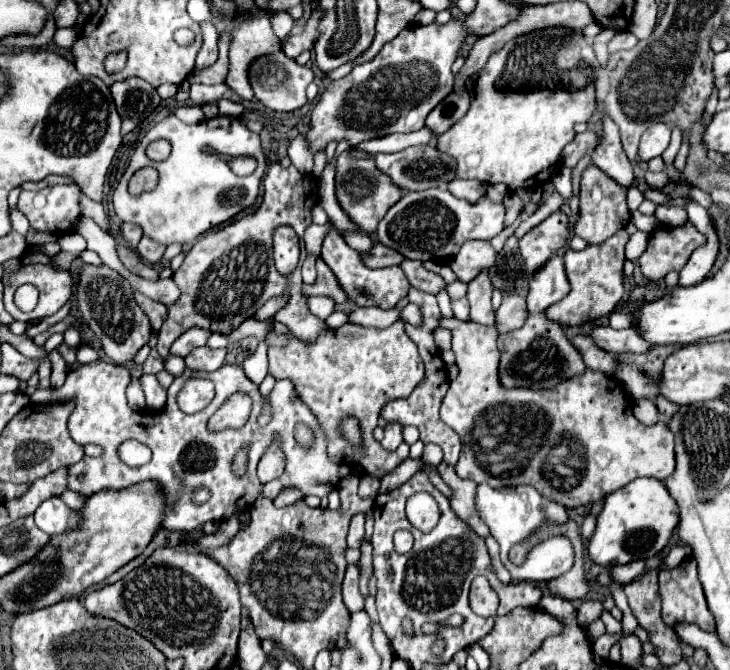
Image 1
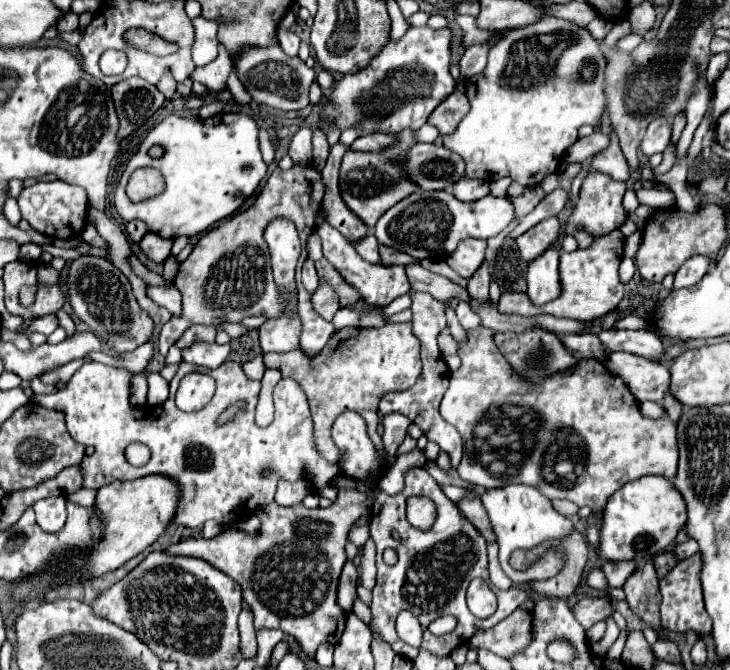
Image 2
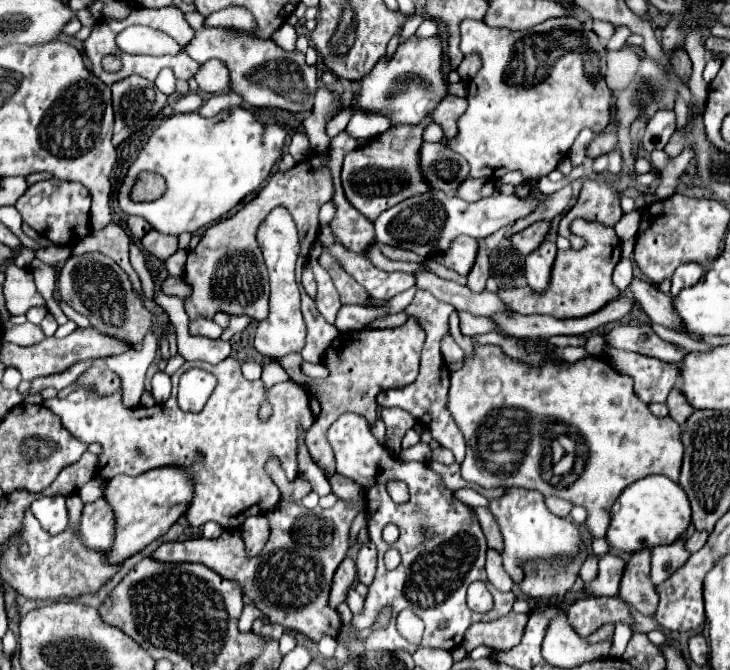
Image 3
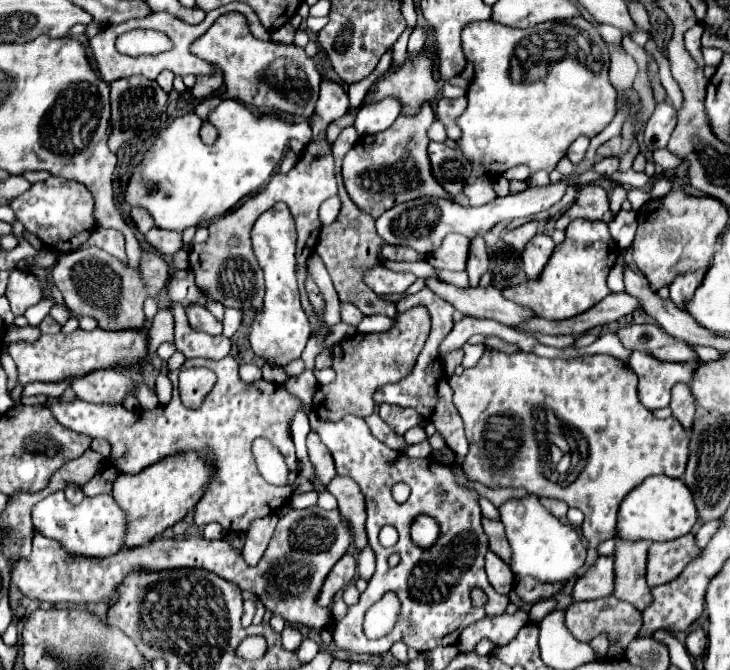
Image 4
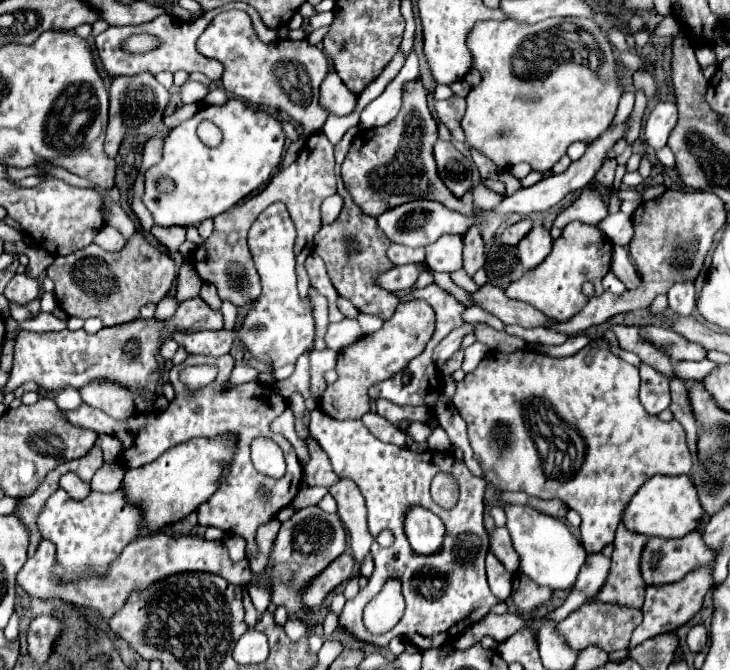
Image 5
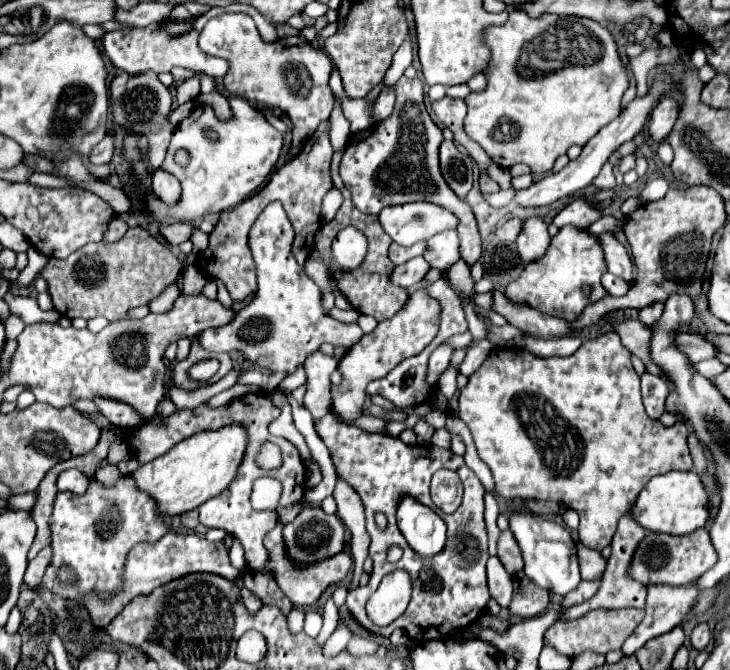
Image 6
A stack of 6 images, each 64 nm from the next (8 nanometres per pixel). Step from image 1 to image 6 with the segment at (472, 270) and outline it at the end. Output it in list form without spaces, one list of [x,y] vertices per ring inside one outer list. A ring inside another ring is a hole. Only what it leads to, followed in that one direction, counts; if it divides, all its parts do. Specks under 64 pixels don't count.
[[[440,232],[440,236],[434,236],[432,240],[428,240],[424,258],[430,264],[430,268],[446,272],[446,270],[450,270],[452,264],[456,264],[460,260],[458,246],[460,244],[458,244],[456,232]]]

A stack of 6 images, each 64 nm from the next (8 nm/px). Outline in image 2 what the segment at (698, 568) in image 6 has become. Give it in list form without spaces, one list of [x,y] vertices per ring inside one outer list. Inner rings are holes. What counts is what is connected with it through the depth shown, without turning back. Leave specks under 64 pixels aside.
[[[670,552],[660,554],[660,556],[654,560],[654,566],[656,566],[658,578],[660,578],[660,576],[666,576],[666,574],[668,574],[668,570],[672,570],[672,568],[674,568],[674,564],[676,564],[676,560],[674,560],[674,556],[672,556]]]

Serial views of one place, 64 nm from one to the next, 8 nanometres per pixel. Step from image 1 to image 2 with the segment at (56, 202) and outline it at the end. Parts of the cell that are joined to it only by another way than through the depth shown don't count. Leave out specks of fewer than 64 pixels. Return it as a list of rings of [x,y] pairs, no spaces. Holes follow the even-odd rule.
[[[56,180],[56,182],[38,182],[30,188],[24,188],[18,196],[18,206],[22,212],[22,218],[30,222],[30,226],[46,236],[52,238],[74,238],[80,236],[84,224],[86,224],[86,192],[80,186]]]

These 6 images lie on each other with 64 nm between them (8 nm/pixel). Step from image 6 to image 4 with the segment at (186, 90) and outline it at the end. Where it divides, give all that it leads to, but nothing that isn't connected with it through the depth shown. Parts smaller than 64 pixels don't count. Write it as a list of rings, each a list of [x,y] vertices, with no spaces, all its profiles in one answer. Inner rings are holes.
[[[218,68],[218,80],[216,80],[214,76],[198,74],[198,76],[196,76],[196,86],[192,88],[192,96],[194,96],[196,100],[206,98],[206,96],[212,96],[216,90],[220,92],[222,84],[224,84],[224,76],[222,76],[222,70],[220,70],[220,68]]]

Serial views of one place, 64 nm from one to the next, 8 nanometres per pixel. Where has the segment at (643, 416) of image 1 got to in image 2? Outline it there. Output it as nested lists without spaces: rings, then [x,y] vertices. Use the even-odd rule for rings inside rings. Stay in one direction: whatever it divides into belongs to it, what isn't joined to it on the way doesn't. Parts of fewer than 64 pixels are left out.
[[[640,402],[640,412],[642,412],[642,416],[648,416],[652,420],[662,418],[666,414],[658,402]]]

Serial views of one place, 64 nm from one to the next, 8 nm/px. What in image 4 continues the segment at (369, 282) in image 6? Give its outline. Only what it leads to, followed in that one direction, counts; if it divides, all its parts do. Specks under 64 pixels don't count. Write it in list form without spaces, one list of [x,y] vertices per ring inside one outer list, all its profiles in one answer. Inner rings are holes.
[[[352,126],[344,128],[340,132],[340,136],[332,142],[332,156],[334,156],[334,162],[336,162],[336,180],[338,180],[338,198],[342,202],[342,208],[340,208],[340,214],[338,218],[330,224],[330,226],[324,226],[322,232],[320,232],[320,238],[318,238],[318,244],[316,244],[316,252],[318,256],[322,258],[328,274],[332,276],[332,282],[334,282],[334,288],[340,296],[340,302],[350,302],[354,306],[358,306],[366,316],[368,314],[386,314],[386,316],[396,316],[396,306],[388,300],[382,300],[380,296],[376,296],[362,280],[362,274],[364,274],[364,268],[376,268],[378,266],[378,260],[380,260],[380,248],[384,242],[380,242],[380,236],[374,228],[374,218],[364,214],[346,194],[344,190],[344,184],[342,184],[342,178],[340,178],[340,166],[342,166],[342,158],[346,156],[346,152],[356,144],[358,140],[358,134]]]

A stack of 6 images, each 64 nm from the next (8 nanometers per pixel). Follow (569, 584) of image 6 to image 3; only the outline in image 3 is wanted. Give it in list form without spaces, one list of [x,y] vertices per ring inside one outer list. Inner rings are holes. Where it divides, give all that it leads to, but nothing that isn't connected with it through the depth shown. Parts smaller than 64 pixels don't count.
[[[508,488],[506,494],[502,494],[500,498],[492,498],[488,508],[496,518],[504,538],[504,550],[502,550],[504,570],[516,584],[524,580],[522,562],[534,562],[538,558],[550,558],[554,554],[576,556],[580,544],[580,534],[576,524],[572,520],[552,514],[546,508],[544,496],[540,492],[526,488]]]

